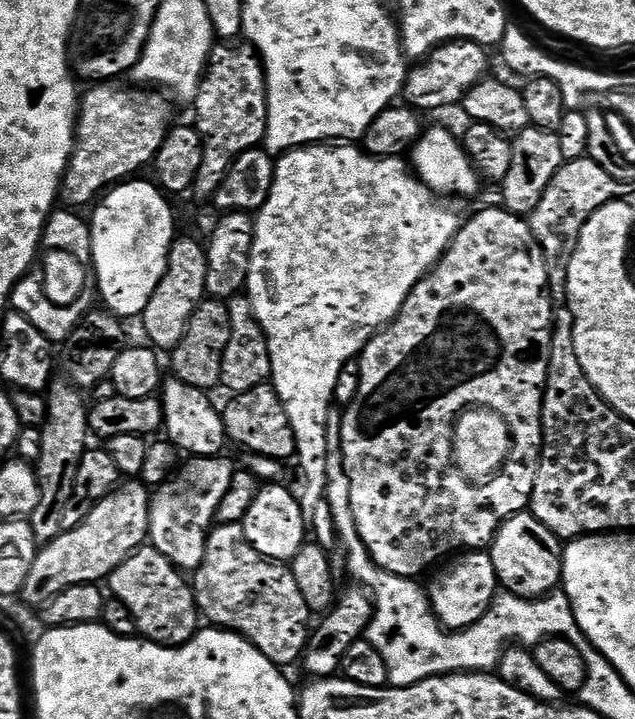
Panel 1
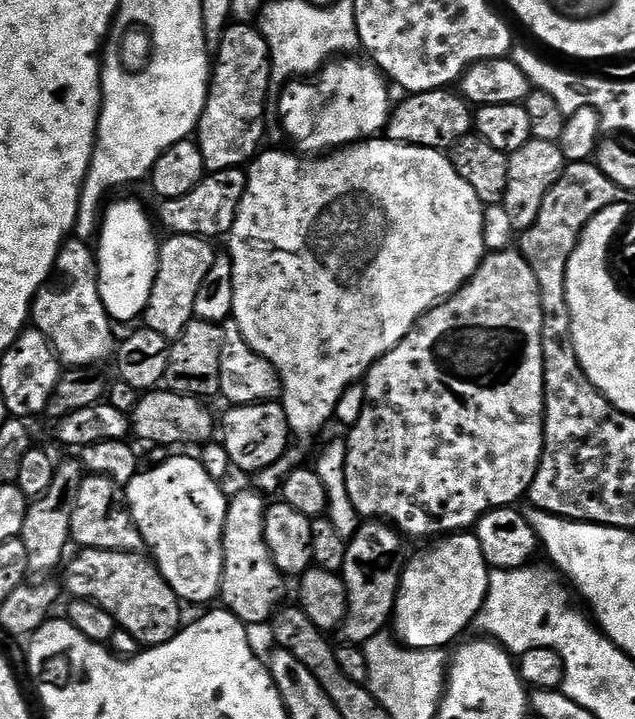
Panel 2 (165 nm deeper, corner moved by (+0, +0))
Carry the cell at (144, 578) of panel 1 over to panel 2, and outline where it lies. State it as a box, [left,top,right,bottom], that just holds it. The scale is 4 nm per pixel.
[62,548,182,648]

